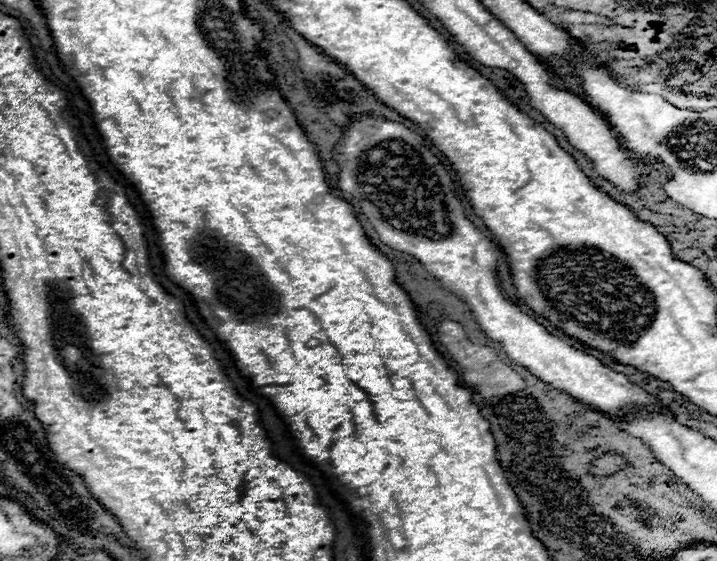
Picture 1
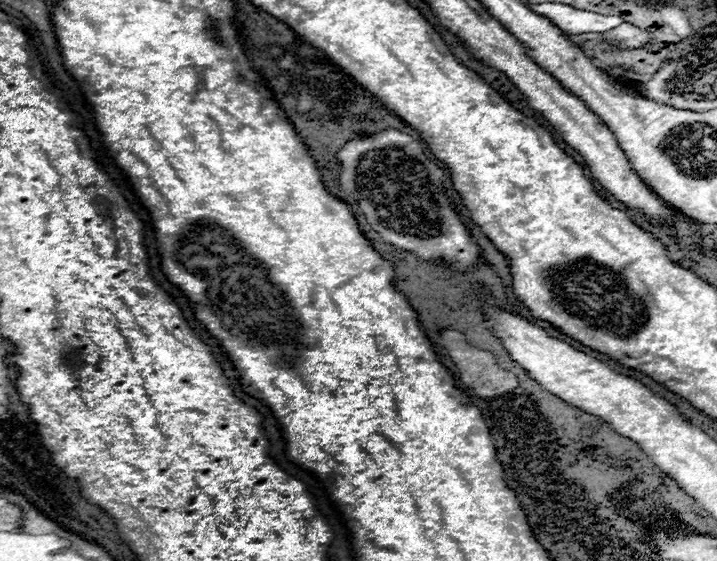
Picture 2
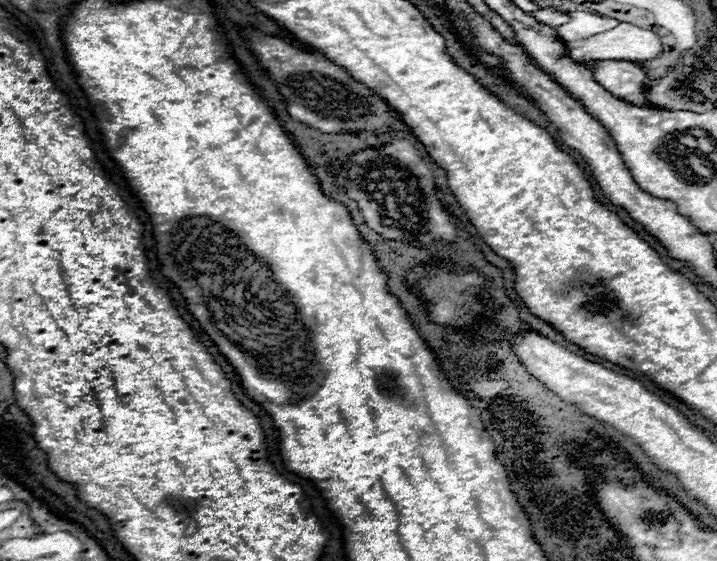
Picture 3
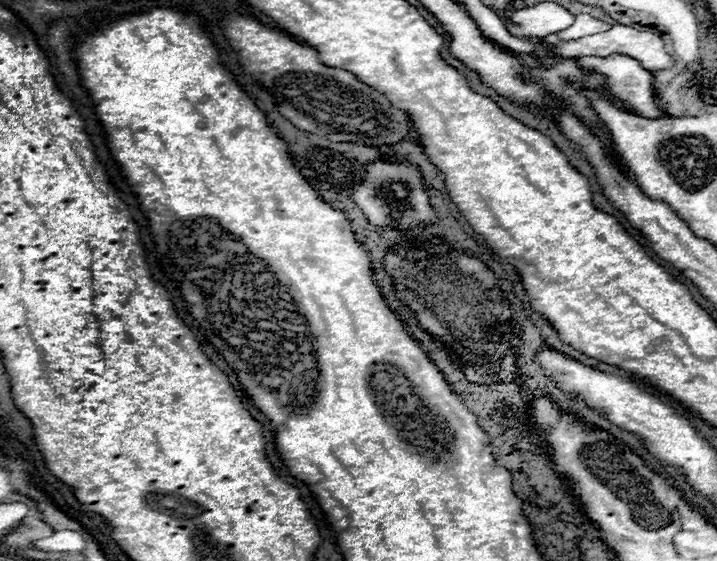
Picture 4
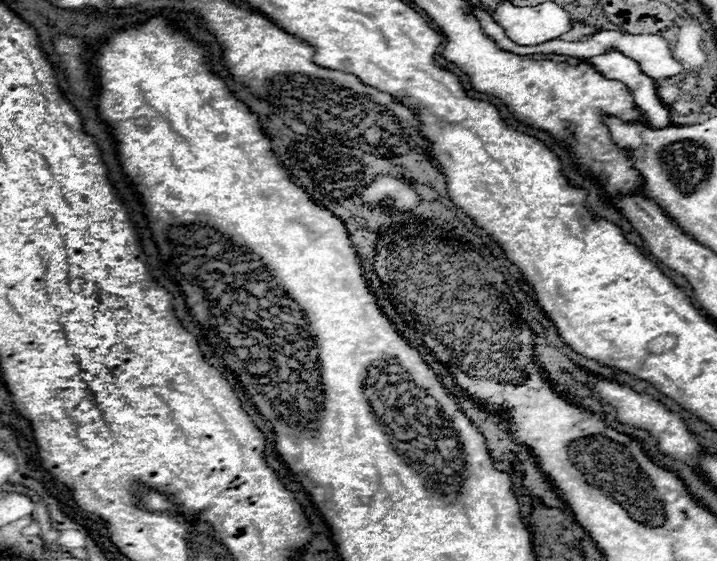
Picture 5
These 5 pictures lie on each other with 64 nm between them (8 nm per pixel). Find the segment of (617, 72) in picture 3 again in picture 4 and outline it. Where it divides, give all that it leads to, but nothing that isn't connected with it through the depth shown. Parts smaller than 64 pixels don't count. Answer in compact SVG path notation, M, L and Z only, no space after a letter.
M586 56L578 60L578 66L588 74L602 74L604 84L610 94L634 112L644 112L644 116L660 116L660 108L654 104L652 74L640 66L640 62L628 56Z

